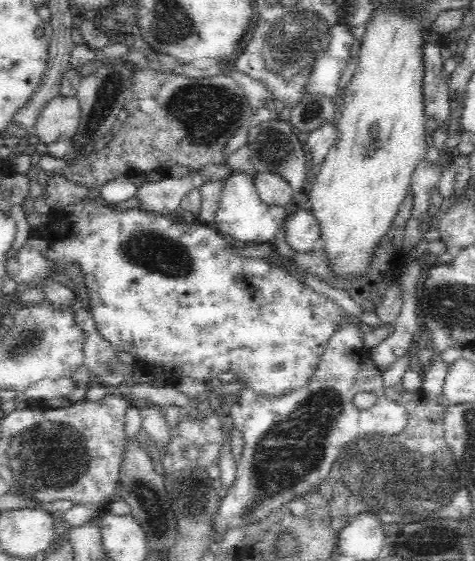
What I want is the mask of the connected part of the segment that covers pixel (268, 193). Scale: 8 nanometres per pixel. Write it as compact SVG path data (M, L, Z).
M258 174L254 186L263 204L267 206L283 207L293 200L294 191L289 184L275 174Z

